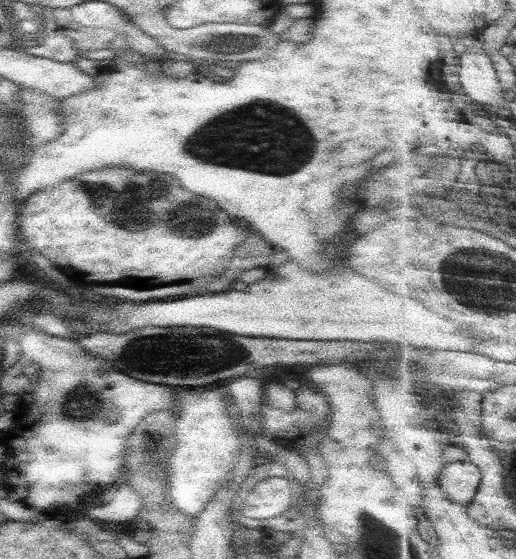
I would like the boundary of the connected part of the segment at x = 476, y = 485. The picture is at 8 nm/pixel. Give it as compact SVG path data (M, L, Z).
M470 460L448 463L439 476L439 483L450 501L470 506L481 491L483 472Z

